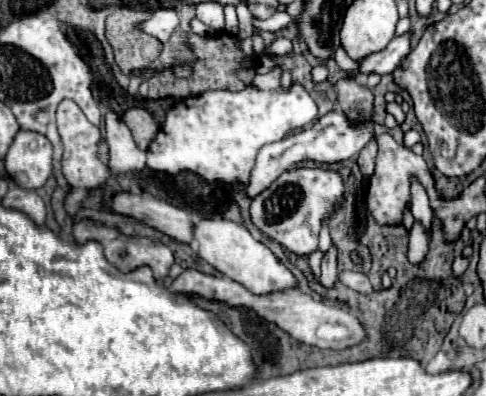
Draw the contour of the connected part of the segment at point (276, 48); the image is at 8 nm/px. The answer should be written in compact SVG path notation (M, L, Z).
M278 38L262 53L262 56L282 56L292 50L292 42L287 38Z

